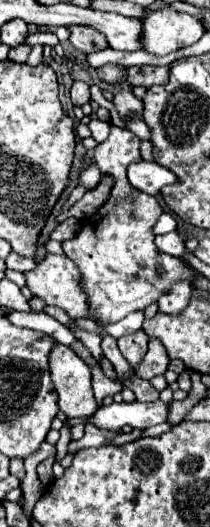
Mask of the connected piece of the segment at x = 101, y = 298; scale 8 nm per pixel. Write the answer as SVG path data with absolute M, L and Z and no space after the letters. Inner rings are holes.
M111 126L109 138L87 152L85 166L89 166L89 158L95 158L99 170L115 178L115 186L103 208L99 208L99 212L91 218L83 220L81 232L75 238L63 242L65 256L69 256L81 272L83 290L91 306L91 316L101 322L117 322L129 312L147 308L151 302L157 302L157 298L167 288L171 288L177 278L191 280L193 284L193 272L189 270L189 266L175 256L159 252L153 242L155 236L151 228L163 214L161 206L153 196L137 192L131 184L127 184L129 180L125 178L125 168L131 162L141 160L137 152L139 142L141 140L133 136L133 132Z

